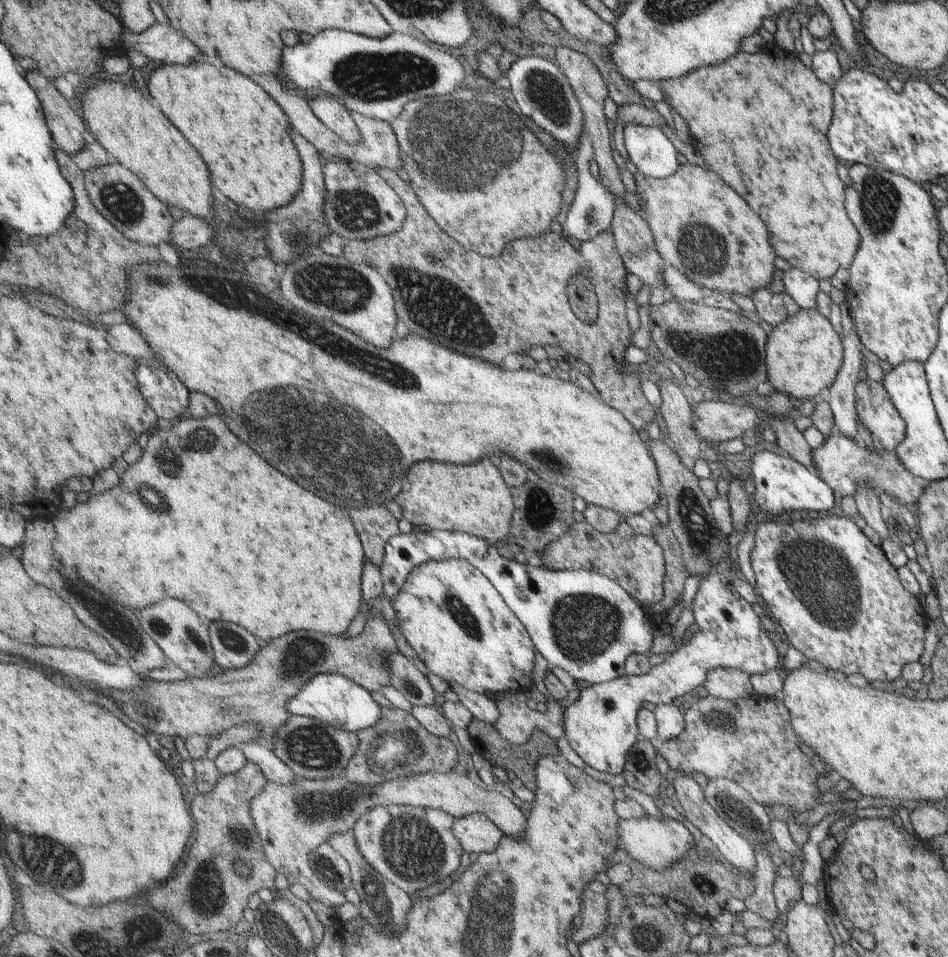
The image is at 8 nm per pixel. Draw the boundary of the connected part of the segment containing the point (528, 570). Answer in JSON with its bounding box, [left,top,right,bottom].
[379,529,652,684]

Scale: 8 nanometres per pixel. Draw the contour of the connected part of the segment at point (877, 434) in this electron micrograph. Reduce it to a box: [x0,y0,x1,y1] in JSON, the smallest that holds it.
[854,377,905,451]

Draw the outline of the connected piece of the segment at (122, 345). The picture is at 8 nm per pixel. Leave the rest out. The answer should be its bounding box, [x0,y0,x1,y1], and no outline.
[104,322,156,358]

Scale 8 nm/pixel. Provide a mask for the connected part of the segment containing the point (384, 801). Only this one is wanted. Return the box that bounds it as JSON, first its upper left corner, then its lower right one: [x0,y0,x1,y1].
[369,772,526,841]

